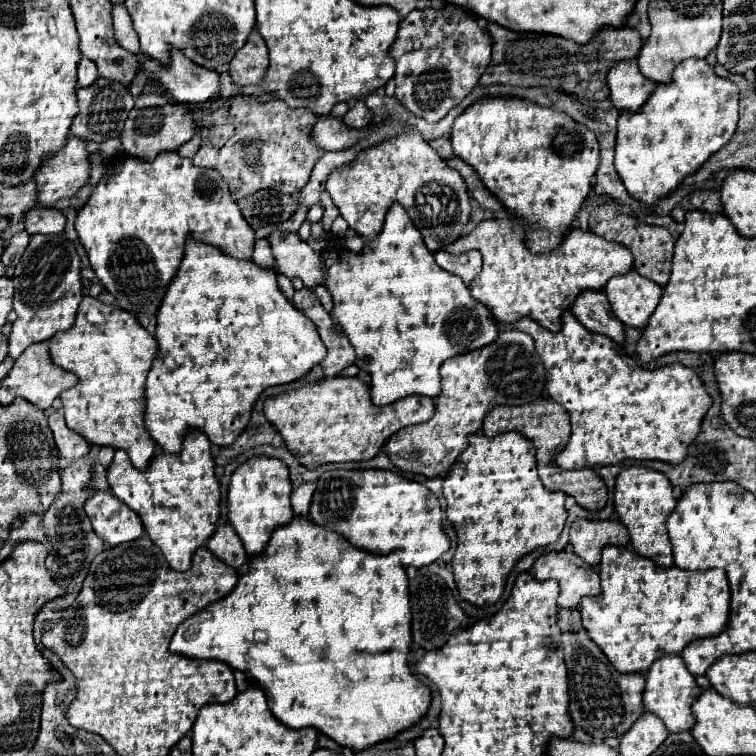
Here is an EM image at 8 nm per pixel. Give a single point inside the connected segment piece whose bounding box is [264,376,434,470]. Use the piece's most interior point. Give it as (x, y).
(333, 420)

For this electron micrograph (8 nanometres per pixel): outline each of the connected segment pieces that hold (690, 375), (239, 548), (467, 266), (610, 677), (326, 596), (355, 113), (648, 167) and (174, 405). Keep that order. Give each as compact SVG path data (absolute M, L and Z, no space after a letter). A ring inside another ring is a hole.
M566 310L562 314L562 328L560 332L552 334L550 330L544 330L536 320L524 316L522 320L516 320L516 322L498 322L498 330L504 332L504 330L520 330L520 332L526 332L528 336L532 336L534 344L536 344L536 352L540 354L542 362L544 362L544 372L546 372L546 392L550 394L550 398L554 398L556 402L560 402L568 414L570 414L570 424L572 424L572 432L570 432L570 440L566 444L566 448L556 456L556 464L564 470L572 470L572 468L592 468L592 466L604 466L604 464L618 464L626 458L632 458L632 460L662 460L662 462L672 462L672 464L678 464L684 456L686 456L686 448L688 444L696 438L698 430L700 430L700 422L706 414L706 410L710 408L712 404L712 398L708 396L708 392L704 390L700 378L694 374L694 370L682 366L682 364L672 364L672 366L662 366L662 368L656 368L656 370L644 370L640 368L632 358L628 358L626 354L622 354L622 350L618 350L618 344L616 344L616 350L614 350L614 342L612 338L608 336L602 336L602 334L594 334L590 330L586 330L574 316L570 310Z
M230 524L218 526L218 530L208 538L206 546L208 550L212 550L212 554L216 554L222 562L232 568L240 568L248 560L248 554Z
M438 250L436 254L436 262L438 266L442 266L446 272L452 272L456 276L460 276L464 280L464 284L468 286L482 270L482 256L480 252L472 250L472 252L464 252L460 256L456 254L448 254L444 250Z
M560 608L558 610L558 628L562 630L562 648L564 648L564 662L568 668L568 686L570 686L570 716L574 726L582 728L592 736L594 742L602 742L610 736L622 736L644 712L642 706L642 690L644 690L644 674L620 674L608 658L604 658L604 652L596 646L596 642L590 642L588 632L584 628L574 632L574 622L580 622L580 610L578 608Z
M294 516L288 524L278 526L272 532L264 552L250 556L248 572L238 576L238 584L234 586L234 590L230 594L226 594L226 598L212 602L210 606L192 614L188 620L184 620L176 628L176 632L170 640L170 650L178 652L182 656L194 656L194 658L206 658L206 660L216 658L216 660L230 664L232 668L236 668L240 672L248 672L248 676L254 678L266 692L268 706L282 724L286 724L290 728L312 726L312 728L320 730L322 734L330 736L332 740L336 740L340 746L348 746L352 750L362 750L366 746L372 746L376 742L396 736L404 728L410 728L428 710L430 690L412 676L408 662L406 662L406 656L410 652L410 640L412 640L410 620L412 620L412 612L410 612L410 596L408 596L408 578L404 572L404 566L400 564L398 552L372 554L368 550L360 550L360 548L352 546L342 534L324 530L324 526L316 526L316 522L312 522L310 518Z
M356 102L356 104L346 112L346 116L344 116L342 120L344 120L344 124L346 124L348 128L362 130L362 128L366 128L366 126L370 124L372 112L366 108L364 102Z
M688 58L676 64L670 82L656 84L652 96L638 112L620 112L614 158L616 172L630 196L644 204L654 204L720 150L732 138L736 124L736 84L718 76L708 60Z
M192 236L186 238L186 248L184 248L184 258L180 260L178 272L168 284L168 290L164 294L164 302L160 304L160 310L156 312L156 342L158 342L158 356L150 368L150 374L146 378L146 414L144 414L144 424L150 436L162 446L166 452L178 452L182 444L182 436L188 428L198 428L208 436L208 440L216 446L228 446L234 442L234 438L242 432L242 428L248 424L250 410L258 398L258 394L266 386L274 384L286 384L302 378L312 366L316 366L324 356L326 356L326 346L320 340L320 334L314 326L312 320L308 320L300 310L294 308L294 304L280 292L276 272L272 268L262 268L254 260L238 260L232 258L230 254L224 254L220 248L212 244L204 244Z

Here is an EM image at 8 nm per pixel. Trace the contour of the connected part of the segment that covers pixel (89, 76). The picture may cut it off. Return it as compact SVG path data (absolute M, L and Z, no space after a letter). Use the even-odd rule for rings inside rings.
M82 58L78 64L78 86L90 86L98 78L96 64L88 58Z

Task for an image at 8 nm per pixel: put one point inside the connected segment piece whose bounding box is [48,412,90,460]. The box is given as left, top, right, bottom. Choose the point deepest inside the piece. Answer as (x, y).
(70, 445)

